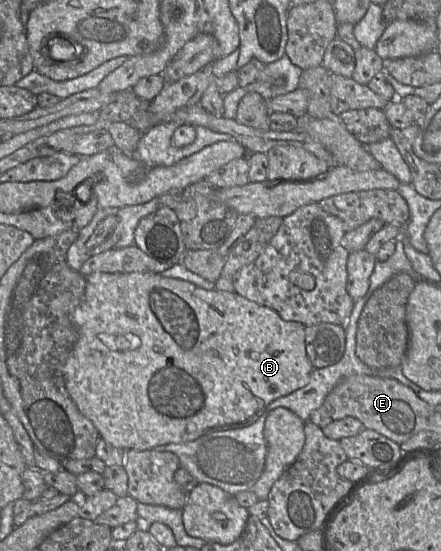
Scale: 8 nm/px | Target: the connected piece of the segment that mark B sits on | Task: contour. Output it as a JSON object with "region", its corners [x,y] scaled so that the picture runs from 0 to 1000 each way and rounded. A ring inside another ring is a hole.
{"region":[[[215,494],[193,508],[190,541],[163,572],[177,615],[154,644],[143,681],[150,706],[179,746],[211,768],[227,795],[263,813],[329,819],[376,806],[433,802],[481,784],[565,773],[585,762],[615,730],[689,702],[703,690],[712,666],[694,641],[694,593],[680,584],[646,583],[615,559],[535,530],[465,526],[426,510],[338,494]]]}

